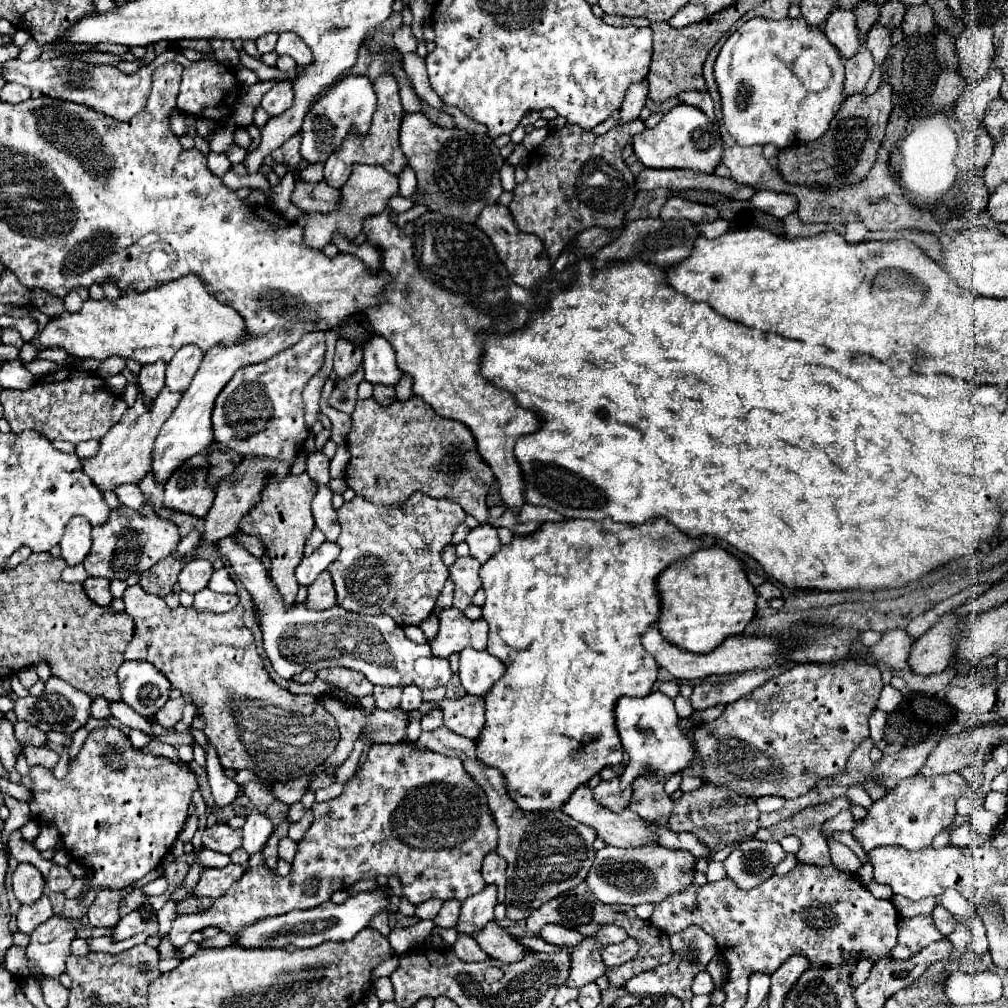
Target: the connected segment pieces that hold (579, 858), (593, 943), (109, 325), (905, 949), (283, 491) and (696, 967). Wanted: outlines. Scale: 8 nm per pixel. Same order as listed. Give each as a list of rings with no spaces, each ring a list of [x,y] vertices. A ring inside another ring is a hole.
[[[440,727],[436,731],[422,731],[420,739],[414,745],[428,747],[442,755],[458,757],[464,763],[468,775],[472,775],[472,779],[484,789],[488,797],[488,807],[498,827],[496,853],[502,855],[508,863],[506,917],[510,921],[514,923],[524,921],[532,911],[542,907],[542,903],[554,899],[556,895],[562,895],[568,889],[574,889],[580,881],[586,879],[594,859],[594,849],[592,849],[592,843],[596,839],[594,827],[578,823],[562,811],[538,811],[528,815],[514,813],[518,811],[518,807],[508,797],[500,771],[480,765],[480,761],[476,759],[474,741],[448,731],[448,727]]]
[[[604,925],[598,933],[592,937],[586,937],[578,947],[574,947],[572,963],[570,963],[570,975],[566,987],[582,987],[586,983],[596,981],[600,975],[604,975],[606,965],[600,959],[600,947],[606,943],[620,943],[628,935],[616,927],[616,925]]]
[[[186,275],[178,281],[154,287],[152,291],[146,291],[142,295],[138,295],[138,293],[120,295],[118,301],[114,301],[114,303],[108,299],[100,299],[100,301],[88,299],[80,313],[64,313],[64,315],[52,319],[40,333],[40,343],[42,343],[42,347],[62,347],[78,359],[106,361],[108,357],[116,355],[126,361],[132,359],[140,365],[150,365],[150,363],[156,363],[158,359],[168,363],[176,355],[176,351],[184,345],[196,345],[202,349],[202,353],[208,353],[216,345],[228,347],[232,343],[246,341],[246,337],[248,337],[248,333],[246,333],[244,319],[240,317],[240,313],[234,307],[222,305],[212,295],[208,295],[206,287],[202,285],[202,281],[196,275]]]
[[[912,917],[912,919],[900,919],[898,923],[898,947],[892,951],[894,959],[910,959],[916,955],[916,951],[924,949],[926,945],[946,939],[942,935],[932,917]]]
[[[308,473],[302,475],[288,475],[284,481],[272,479],[268,487],[262,491],[262,501],[242,519],[240,531],[246,535],[258,537],[264,547],[266,555],[272,561],[272,567],[268,571],[270,579],[276,583],[276,589],[280,591],[280,597],[286,603],[294,603],[298,583],[294,579],[294,569],[304,557],[304,541],[314,529],[314,517],[310,511],[310,503],[316,495],[316,483],[308,477]]]
[[[688,927],[676,935],[670,937],[670,945],[672,945],[672,961],[668,965],[662,965],[662,967],[656,967],[656,969],[650,969],[650,971],[644,971],[640,975],[634,975],[632,979],[626,981],[626,991],[630,995],[662,995],[662,993],[672,993],[676,995],[678,999],[682,1001],[690,1001],[692,999],[692,989],[690,989],[690,983],[692,979],[706,969],[706,965],[712,961],[714,955],[718,955],[718,947],[716,947],[716,941],[710,937],[710,935],[704,935],[704,931],[700,931],[700,927]]]

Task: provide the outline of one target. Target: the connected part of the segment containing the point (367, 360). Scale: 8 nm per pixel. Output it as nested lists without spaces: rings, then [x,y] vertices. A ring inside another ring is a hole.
[[[376,335],[364,345],[364,371],[366,371],[366,381],[374,385],[390,385],[396,387],[402,379],[402,371],[398,369],[396,363],[396,353],[390,347],[390,343]]]

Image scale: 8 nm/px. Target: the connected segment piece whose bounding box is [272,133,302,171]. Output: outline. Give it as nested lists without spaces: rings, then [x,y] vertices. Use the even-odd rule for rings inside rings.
[[[296,133],[294,137],[288,139],[288,143],[284,143],[280,149],[276,149],[272,153],[274,163],[286,165],[290,171],[296,171],[298,163],[300,163],[300,139],[302,139],[300,133]]]

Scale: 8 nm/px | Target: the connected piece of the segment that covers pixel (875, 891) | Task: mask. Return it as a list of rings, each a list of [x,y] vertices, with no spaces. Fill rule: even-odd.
[[[870,881],[870,883],[866,885],[866,889],[868,889],[872,895],[882,897],[882,899],[892,899],[892,895],[894,895],[888,885],[882,885],[882,883],[876,883],[876,881]]]

